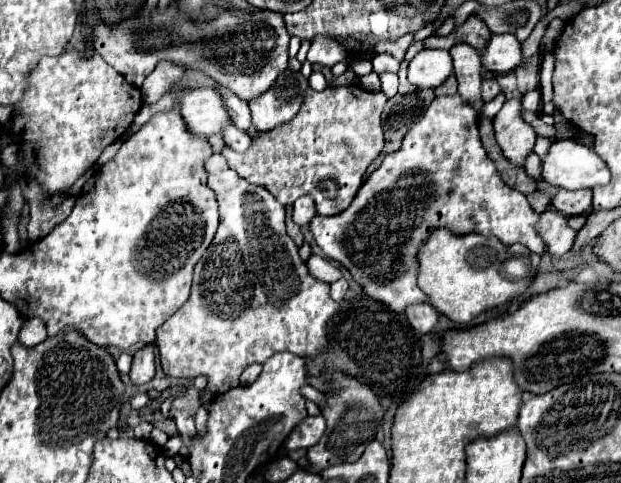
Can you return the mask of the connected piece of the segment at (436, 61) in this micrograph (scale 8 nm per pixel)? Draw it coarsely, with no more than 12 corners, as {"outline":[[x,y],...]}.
{"outline":[[424,49],[408,65],[418,89],[442,85],[452,57]]}

